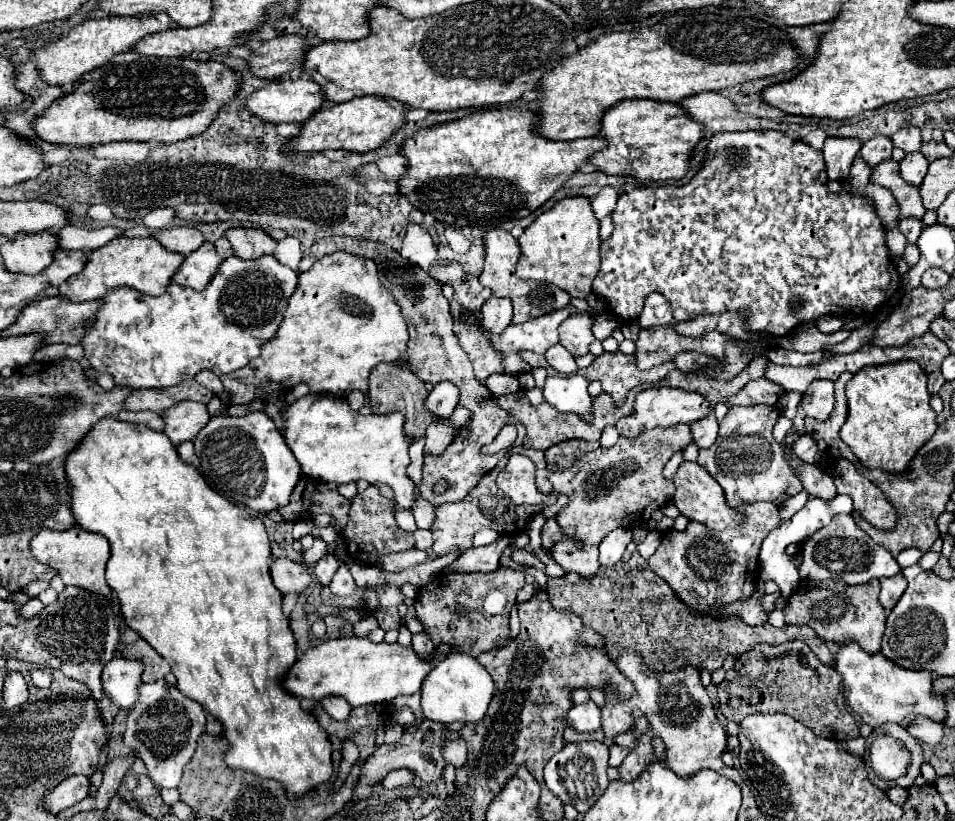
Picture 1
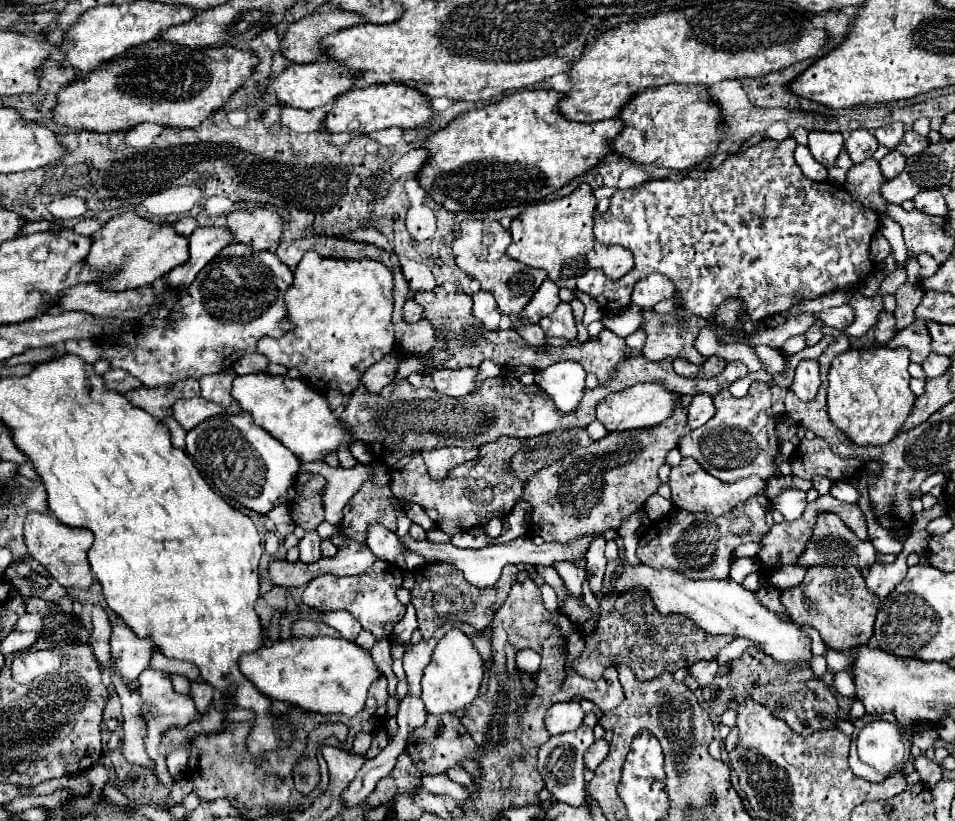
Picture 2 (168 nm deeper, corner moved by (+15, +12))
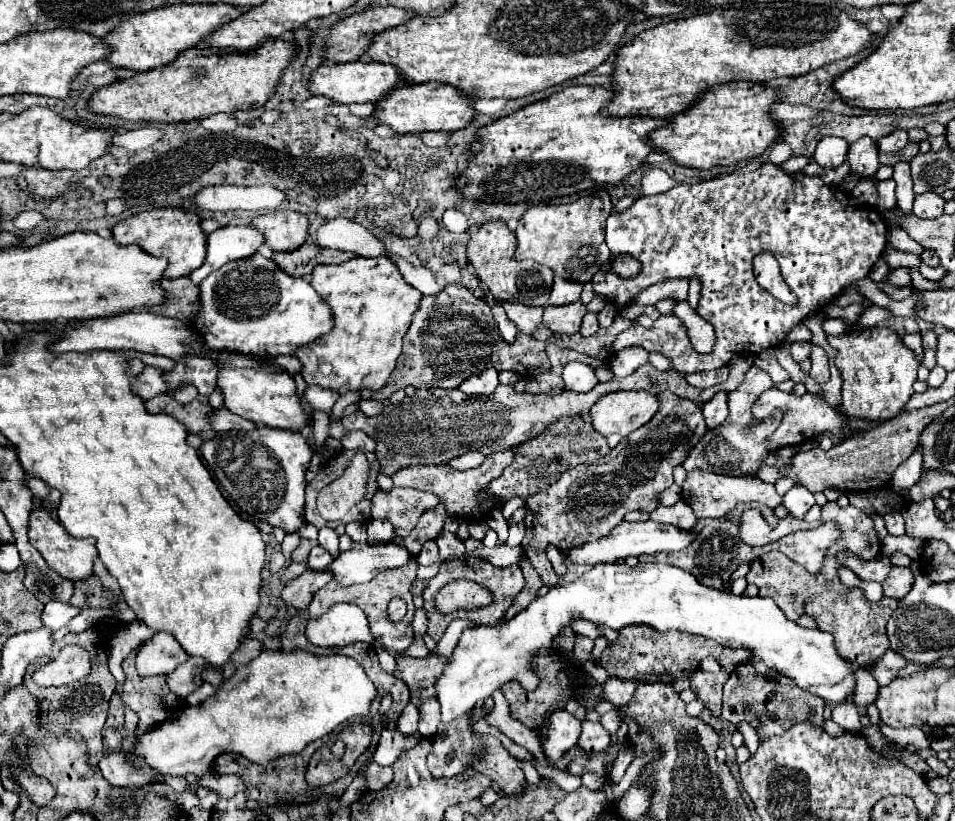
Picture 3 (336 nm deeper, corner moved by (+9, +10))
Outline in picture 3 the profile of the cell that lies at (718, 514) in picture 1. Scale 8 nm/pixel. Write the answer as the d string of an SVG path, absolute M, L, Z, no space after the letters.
M704 470L688 474L682 486L682 498L692 506L696 518L722 518L740 502L760 502L768 508L776 508L782 502L774 484L766 484L758 476L722 476Z

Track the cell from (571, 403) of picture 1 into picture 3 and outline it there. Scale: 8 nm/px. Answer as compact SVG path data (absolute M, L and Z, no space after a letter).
M582 362L566 364L564 372L562 372L562 380L566 384L566 390L570 390L570 392L588 392L598 384L594 370Z

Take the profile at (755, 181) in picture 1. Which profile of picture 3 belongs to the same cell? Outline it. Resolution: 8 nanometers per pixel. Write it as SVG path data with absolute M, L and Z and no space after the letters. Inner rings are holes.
M764 162L764 164L762 164L760 168L756 168L754 172L734 172L734 174L728 174L728 176L720 176L720 178L712 178L712 180L702 180L702 182L698 182L698 184L676 184L674 188L670 188L670 190L664 192L664 194L642 196L642 198L634 200L634 204L632 204L628 210L610 214L610 218L608 218L608 222L606 222L606 244L608 244L610 252L612 252L612 254L630 254L630 256L638 258L638 260L642 262L642 272L640 272L634 280L622 280L622 278L618 278L614 272L596 272L594 278L592 278L592 286L594 286L594 294L606 296L608 302L612 302L612 304L626 306L626 304L632 304L632 302L634 302L634 298L638 296L638 292L642 292L644 288L648 288L648 286L652 286L652 284L656 284L656 282L662 282L662 280L668 280L668 278L698 278L700 284L702 284L702 290L700 290L700 302L698 302L696 312L698 312L704 320L708 320L708 322L714 326L714 330L716 330L716 344L714 344L712 354L698 354L698 352L692 348L692 344L690 344L690 340L688 340L688 336L686 336L684 324L681 323L679 318L674 314L661 315L654 321L650 328L644 328L639 324L635 324L635 327L628 328L616 337L612 348L618 352L618 350L622 350L622 348L626 348L626 346L642 346L642 348L646 348L648 352L660 352L660 354L668 356L668 358L672 360L672 364L674 364L674 370L678 370L678 372L684 372L684 374L688 374L688 372L702 372L702 370L706 372L706 370L716 370L716 368L720 368L720 366L726 366L726 364L730 362L730 356L736 354L736 352L758 354L758 352L762 352L762 350L766 350L766 348L774 348L774 346L782 344L782 342L786 340L786 334L790 332L790 328L796 326L796 324L800 324L800 322L806 318L806 314L810 314L810 312L814 312L814 310L822 310L824 306L830 304L830 300L832 300L842 288L846 288L846 286L850 286L852 282L856 282L856 280L860 280L860 278L866 278L866 276L870 274L872 266L878 262L878 258L882 256L882 252L884 252L884 248L886 248L886 236L888 236L888 226L886 226L886 222L882 220L882 216L880 216L880 212L878 212L876 208L872 208L872 206L850 206L850 194L848 194L848 192L844 192L844 190L840 190L840 188L836 188L836 186L828 186L828 184L820 182L818 176L802 176L802 178L796 180L796 174L784 172L778 164ZM760 252L770 252L770 254L774 254L774 258L778 260L778 264L780 264L780 268L782 268L782 278L786 280L786 284L790 286L790 290L798 296L798 302L796 302L794 306L776 300L770 292L762 290L762 286L756 282L756 278L754 278L754 274L752 274L752 258L754 258L756 254L760 254Z

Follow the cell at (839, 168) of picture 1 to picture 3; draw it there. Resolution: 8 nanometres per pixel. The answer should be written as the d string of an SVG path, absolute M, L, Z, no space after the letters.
M824 136L814 152L814 160L822 166L822 168L836 168L846 160L848 154L848 142L842 138L834 138L834 136Z

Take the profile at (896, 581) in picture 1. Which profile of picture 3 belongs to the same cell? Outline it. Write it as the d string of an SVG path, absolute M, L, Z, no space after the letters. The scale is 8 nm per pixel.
M894 566L892 572L888 574L888 578L882 582L884 596L888 596L888 598L898 598L898 600L900 600L906 592L910 592L912 582L914 582L914 574L910 572L910 568Z

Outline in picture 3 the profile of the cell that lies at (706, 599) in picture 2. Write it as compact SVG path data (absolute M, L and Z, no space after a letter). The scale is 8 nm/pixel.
M608 562L592 566L572 584L552 588L512 620L464 630L434 686L442 706L442 722L468 714L476 704L510 680L518 680L526 690L536 690L538 676L532 670L534 654L540 648L550 648L552 638L576 616L588 618L594 624L606 624L614 630L628 624L648 624L658 632L684 630L700 634L722 646L752 652L752 656L760 658L768 668L792 678L802 690L826 702L842 702L846 696L854 694L854 670L838 656L832 636L818 628L802 628L790 622L772 598L708 588L690 572L670 564L650 562L630 568L628 564Z

